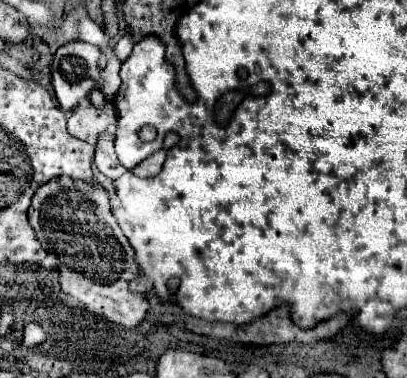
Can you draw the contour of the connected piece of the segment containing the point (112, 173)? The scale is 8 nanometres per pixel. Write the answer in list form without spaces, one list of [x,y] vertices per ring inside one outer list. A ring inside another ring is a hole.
[[[104,133],[100,137],[100,141],[96,143],[96,167],[100,169],[102,175],[106,175],[108,179],[118,179],[124,173],[124,167],[118,163],[116,153],[114,153],[114,135],[112,133]]]

